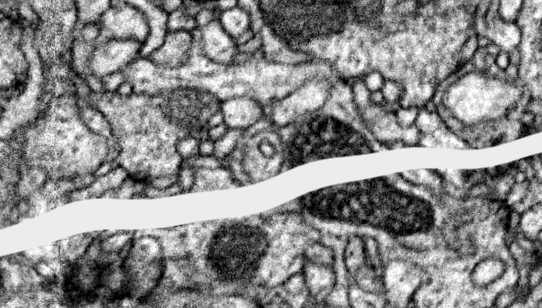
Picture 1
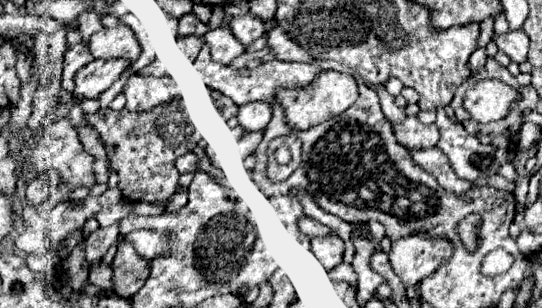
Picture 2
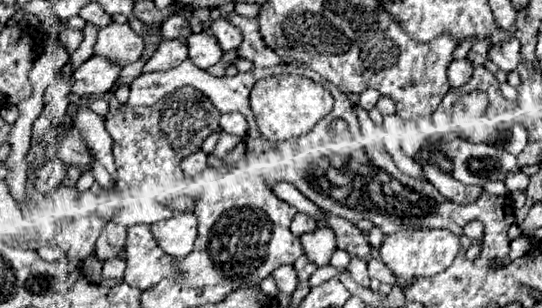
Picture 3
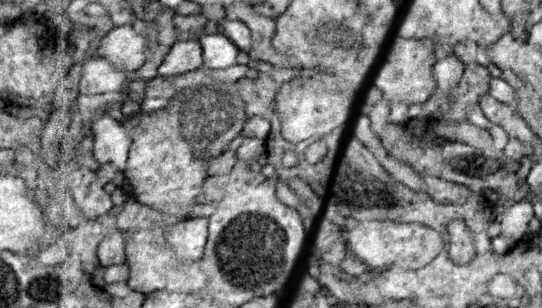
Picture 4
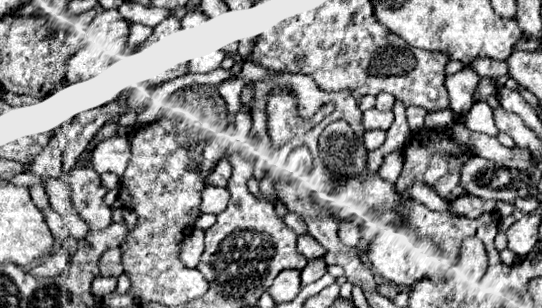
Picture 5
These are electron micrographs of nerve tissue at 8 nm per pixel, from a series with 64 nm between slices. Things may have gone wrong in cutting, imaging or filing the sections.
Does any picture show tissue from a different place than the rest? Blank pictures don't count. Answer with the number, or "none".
none

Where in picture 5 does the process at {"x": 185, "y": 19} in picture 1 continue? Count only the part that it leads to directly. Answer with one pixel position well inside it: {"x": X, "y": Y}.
{"x": 177, "y": 1}

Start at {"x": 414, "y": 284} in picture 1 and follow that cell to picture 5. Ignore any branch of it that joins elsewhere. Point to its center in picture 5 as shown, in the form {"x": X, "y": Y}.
{"x": 403, "y": 256}

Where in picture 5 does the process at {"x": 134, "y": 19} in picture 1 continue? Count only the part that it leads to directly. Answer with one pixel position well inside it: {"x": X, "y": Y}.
{"x": 109, "y": 33}

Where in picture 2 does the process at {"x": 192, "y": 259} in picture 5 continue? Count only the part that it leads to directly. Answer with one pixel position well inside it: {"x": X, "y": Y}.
{"x": 149, "y": 244}

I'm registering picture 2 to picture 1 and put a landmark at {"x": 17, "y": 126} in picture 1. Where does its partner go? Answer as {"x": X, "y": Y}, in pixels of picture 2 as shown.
{"x": 11, "y": 144}

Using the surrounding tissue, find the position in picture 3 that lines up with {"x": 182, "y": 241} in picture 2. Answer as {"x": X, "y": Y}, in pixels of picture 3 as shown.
{"x": 197, "y": 233}

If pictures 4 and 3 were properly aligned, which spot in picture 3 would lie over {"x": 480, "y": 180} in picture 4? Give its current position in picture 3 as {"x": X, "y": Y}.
{"x": 499, "y": 183}

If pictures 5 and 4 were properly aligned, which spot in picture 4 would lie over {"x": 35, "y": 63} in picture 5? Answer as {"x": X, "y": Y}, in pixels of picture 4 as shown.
{"x": 38, "y": 73}

